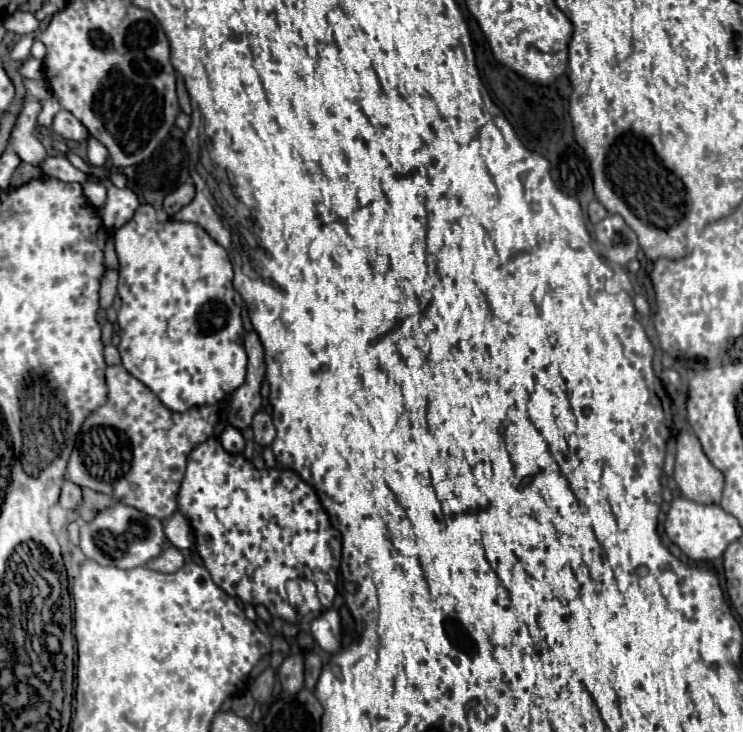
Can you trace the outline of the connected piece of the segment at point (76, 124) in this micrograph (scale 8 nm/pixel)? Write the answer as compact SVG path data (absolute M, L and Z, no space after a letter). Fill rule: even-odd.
M59 110L59 114L53 120L53 132L57 132L59 136L63 136L65 140L87 140L91 134L87 132L87 128L67 110Z

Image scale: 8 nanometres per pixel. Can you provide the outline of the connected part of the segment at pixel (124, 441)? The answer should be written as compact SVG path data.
M107 366L107 404L97 408L81 426L73 454L67 466L67 480L81 488L89 488L101 494L109 494L119 502L133 506L149 516L167 520L177 512L177 492L185 474L189 452L201 442L213 436L217 424L217 412L213 406L193 406L187 414L169 410L151 390L131 376L123 366Z

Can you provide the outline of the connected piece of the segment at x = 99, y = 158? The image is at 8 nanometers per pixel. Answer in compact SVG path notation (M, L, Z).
M89 138L89 162L93 166L103 166L107 160L107 148L101 146L101 142L97 142L95 138Z

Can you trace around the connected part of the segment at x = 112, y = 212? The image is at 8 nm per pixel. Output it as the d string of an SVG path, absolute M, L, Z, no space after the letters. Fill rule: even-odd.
M113 184L107 186L107 202L103 208L103 224L109 230L121 228L129 218L133 217L140 202L131 188L117 188Z

